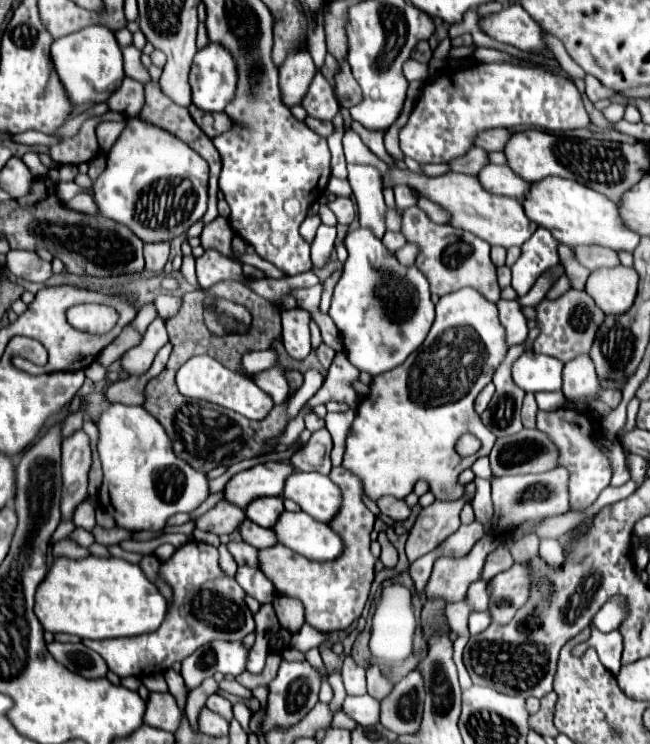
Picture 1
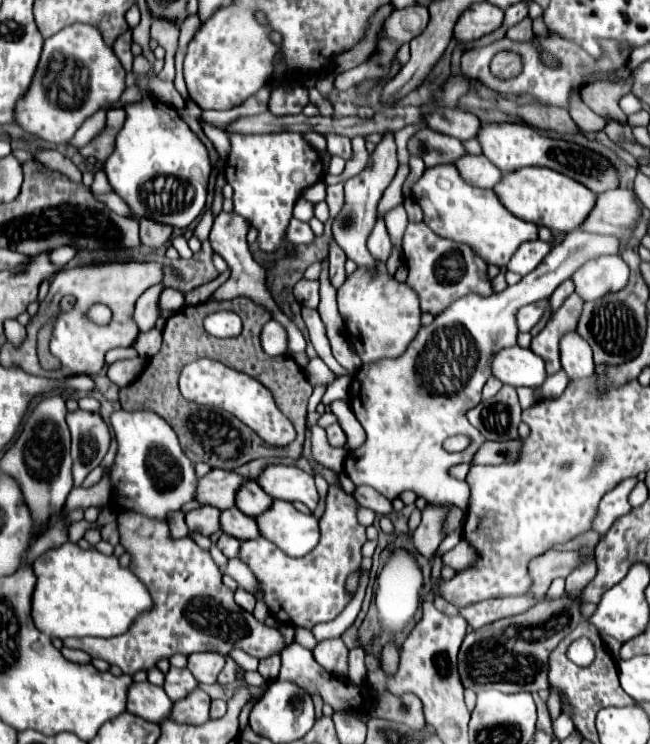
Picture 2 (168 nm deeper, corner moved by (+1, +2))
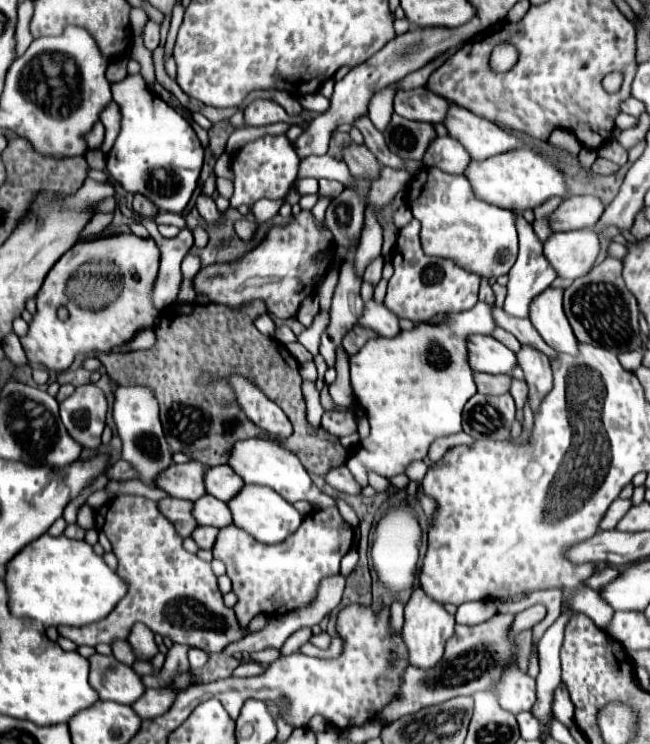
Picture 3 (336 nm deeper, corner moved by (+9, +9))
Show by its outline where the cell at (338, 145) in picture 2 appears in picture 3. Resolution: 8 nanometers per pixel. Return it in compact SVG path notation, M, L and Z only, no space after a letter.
M355 142L343 146L343 160L349 166L353 176L369 176L373 180L379 178L379 162L377 158L367 150L367 146L359 146Z

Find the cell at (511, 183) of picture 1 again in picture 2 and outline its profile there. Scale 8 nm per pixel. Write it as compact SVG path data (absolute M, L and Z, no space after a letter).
M465 155L461 161L453 163L461 173L461 179L473 187L487 187L491 189L499 179L501 171L485 157L485 155Z

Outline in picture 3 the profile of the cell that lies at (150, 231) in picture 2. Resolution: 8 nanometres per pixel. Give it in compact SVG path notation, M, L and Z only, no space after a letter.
M135 196L135 200L133 200L133 212L139 214L139 216L147 216L147 218L155 218L159 214L159 210L149 200L145 200L141 196Z

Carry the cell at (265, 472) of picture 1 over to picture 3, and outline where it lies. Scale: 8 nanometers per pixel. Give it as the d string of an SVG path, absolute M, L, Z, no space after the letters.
M191 460L187 464L169 466L169 470L165 470L165 474L157 478L157 482L161 482L161 490L169 492L169 496L195 502L207 494L205 472L207 466L197 460Z

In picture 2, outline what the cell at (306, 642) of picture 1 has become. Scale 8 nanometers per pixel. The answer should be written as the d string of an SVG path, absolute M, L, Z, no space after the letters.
M370 571L362 573L359 583L361 589L357 591L357 595L351 599L351 603L343 609L343 613L337 619L327 621L327 623L319 623L319 625L315 625L311 629L317 641L325 641L325 639L331 639L331 637L339 637L355 621L355 617L357 617L357 613L361 609L361 601L363 601L363 595L365 595L365 585L368 585L369 574Z

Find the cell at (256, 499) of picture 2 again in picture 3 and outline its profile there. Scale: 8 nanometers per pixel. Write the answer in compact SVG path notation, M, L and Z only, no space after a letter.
M215 466L215 468L209 468L209 474L205 474L205 484L209 486L209 494L223 500L223 502L229 502L233 500L245 486L243 478L237 476L233 472L231 466Z

